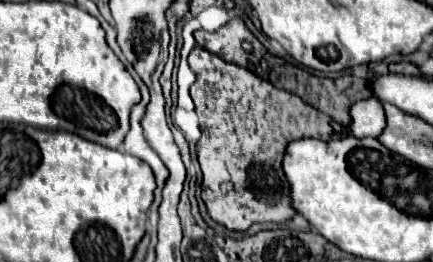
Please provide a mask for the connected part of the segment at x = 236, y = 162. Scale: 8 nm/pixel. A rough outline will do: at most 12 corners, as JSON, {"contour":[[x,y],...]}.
{"contour":[[200,46],[188,64],[208,214],[296,212],[284,148],[342,130]]}

